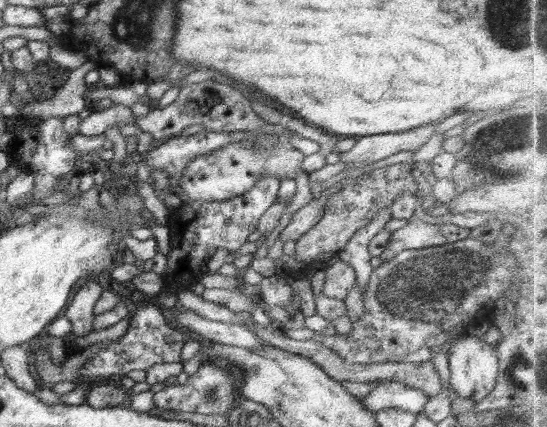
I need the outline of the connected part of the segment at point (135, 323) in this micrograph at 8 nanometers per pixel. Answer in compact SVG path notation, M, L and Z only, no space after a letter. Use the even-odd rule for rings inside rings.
M133 302L132 304L128 303L128 305L131 308L130 314L127 316L128 318L130 317L130 326L128 327L126 334L120 337L119 342L114 342L106 348L100 349L92 358L84 363L79 370L80 376L86 378L108 379L108 377L116 377L116 375L126 376L127 373L133 370L146 371L147 369L152 368L154 364L181 362L180 353L184 343L190 340L189 332L178 327L168 327L168 322L166 322L162 310L160 310L158 306L154 306L154 304L144 304L144 306L141 307L139 304Z

